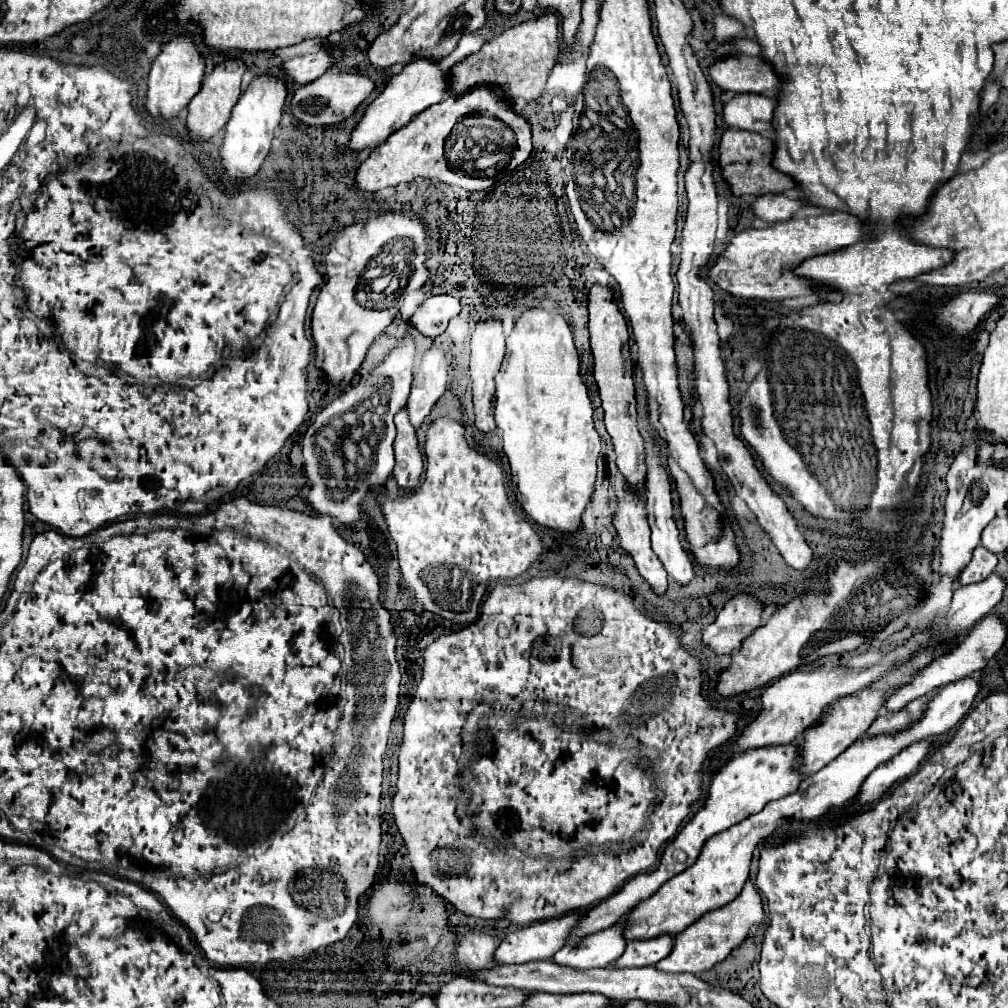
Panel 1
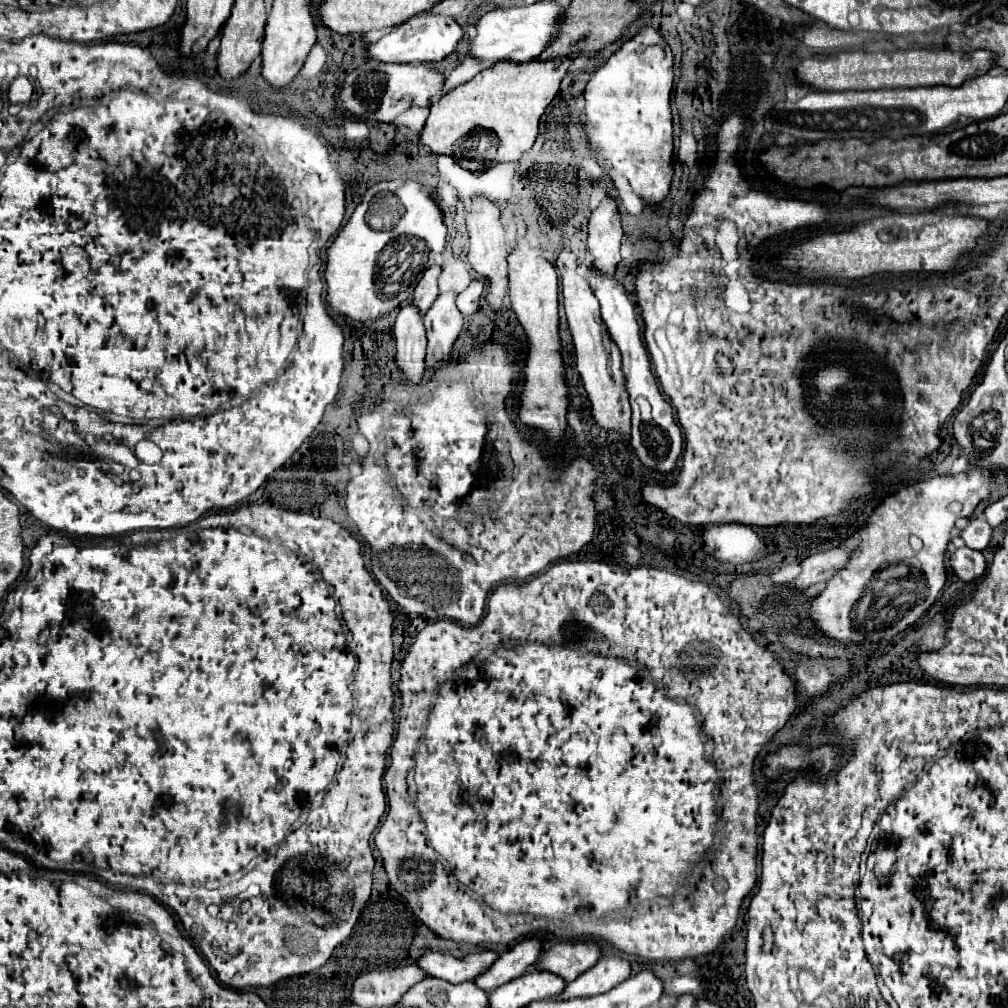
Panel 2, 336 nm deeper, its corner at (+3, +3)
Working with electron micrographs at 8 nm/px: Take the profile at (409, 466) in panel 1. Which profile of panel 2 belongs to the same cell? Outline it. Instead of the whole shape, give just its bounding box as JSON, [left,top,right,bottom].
[393,304,427,384]

